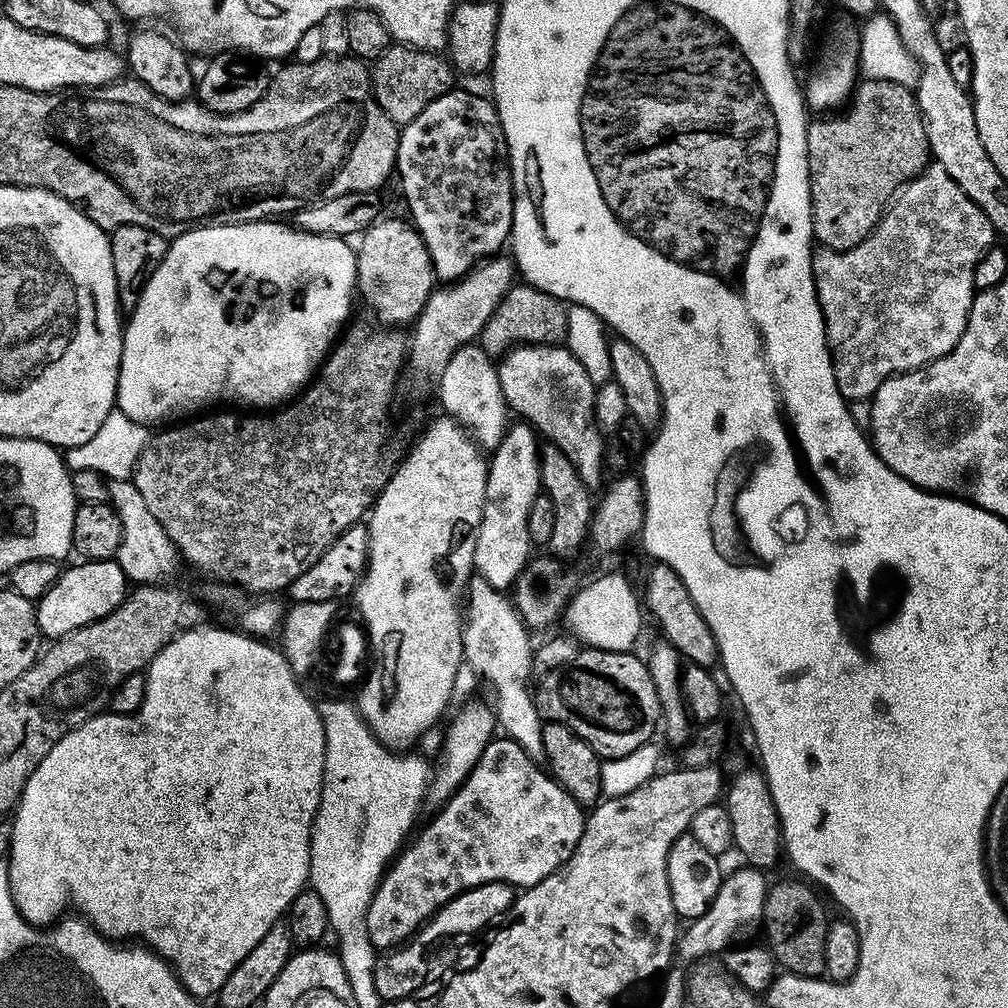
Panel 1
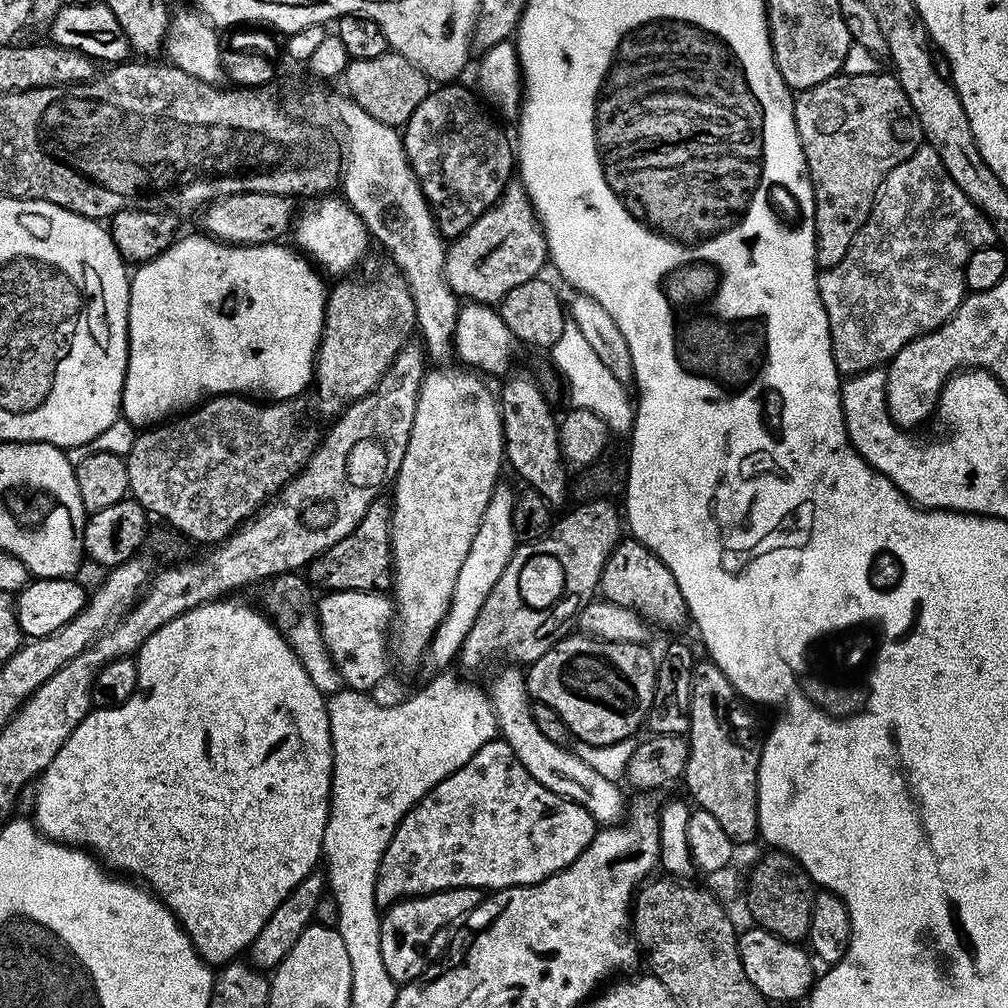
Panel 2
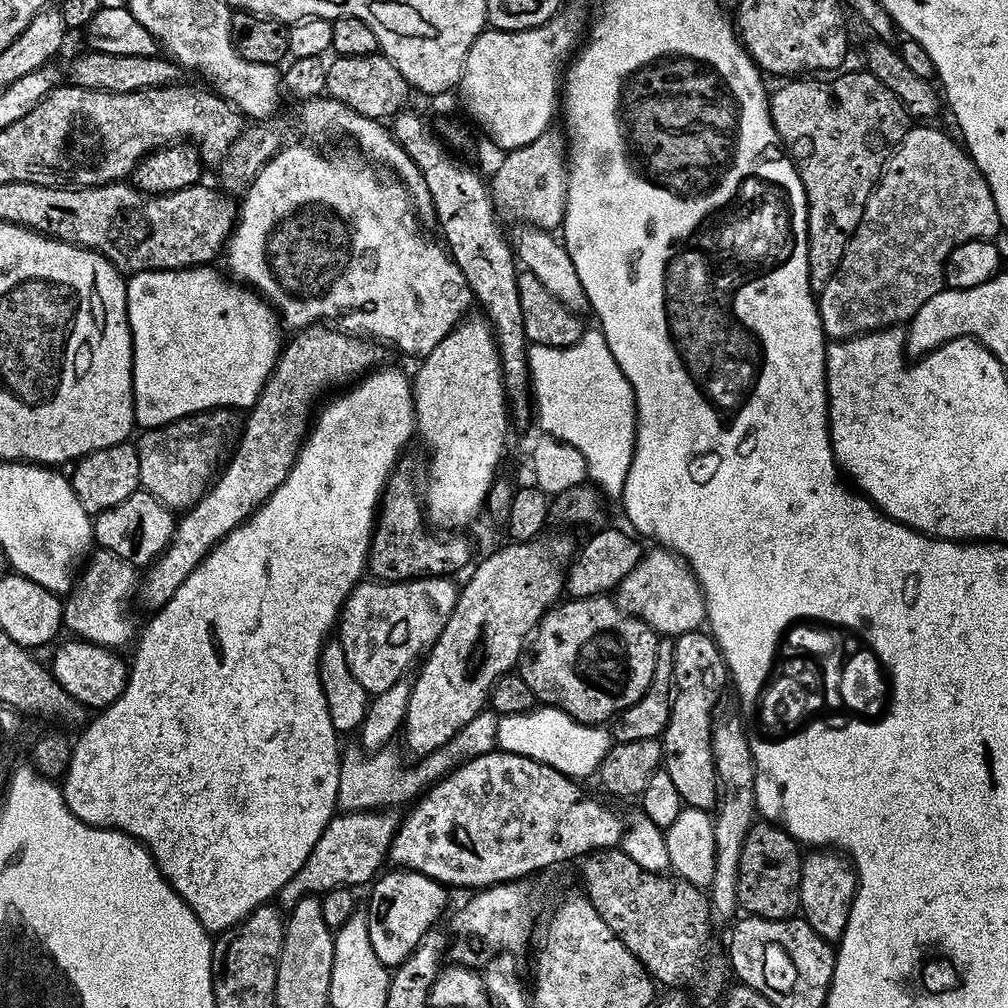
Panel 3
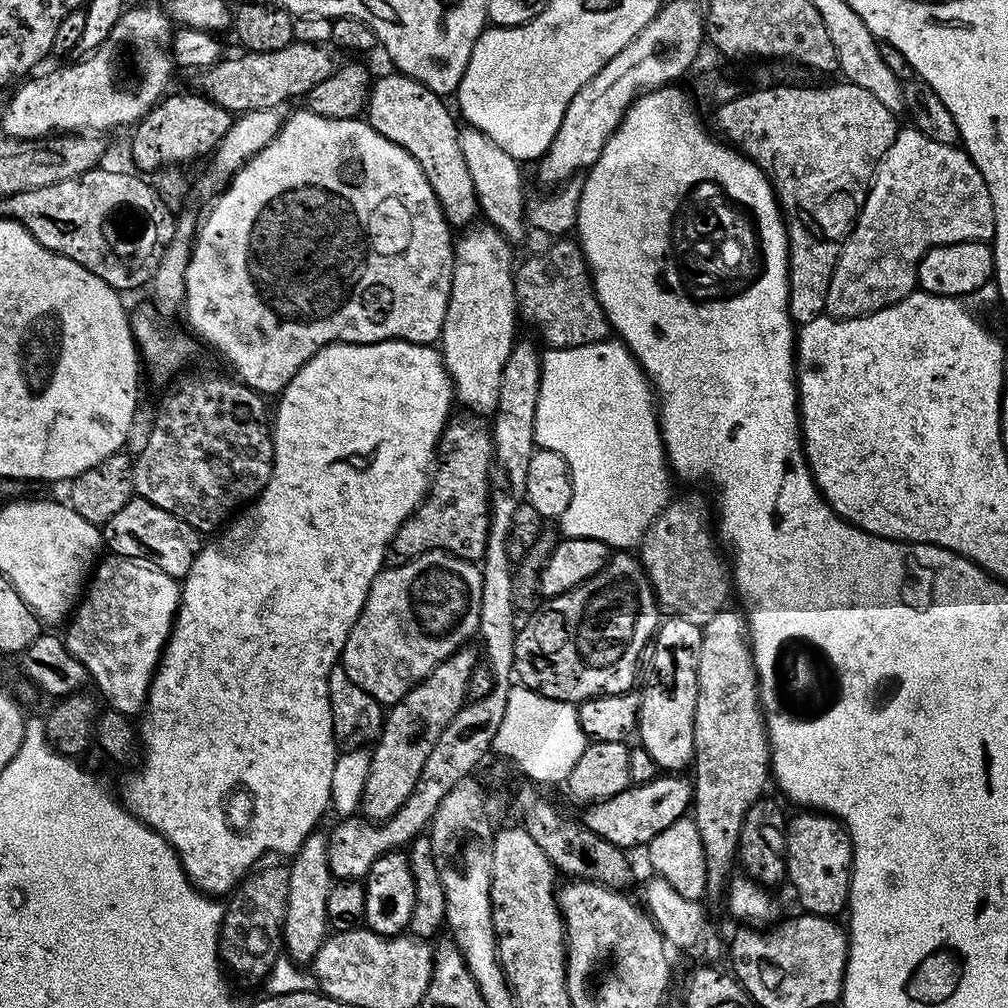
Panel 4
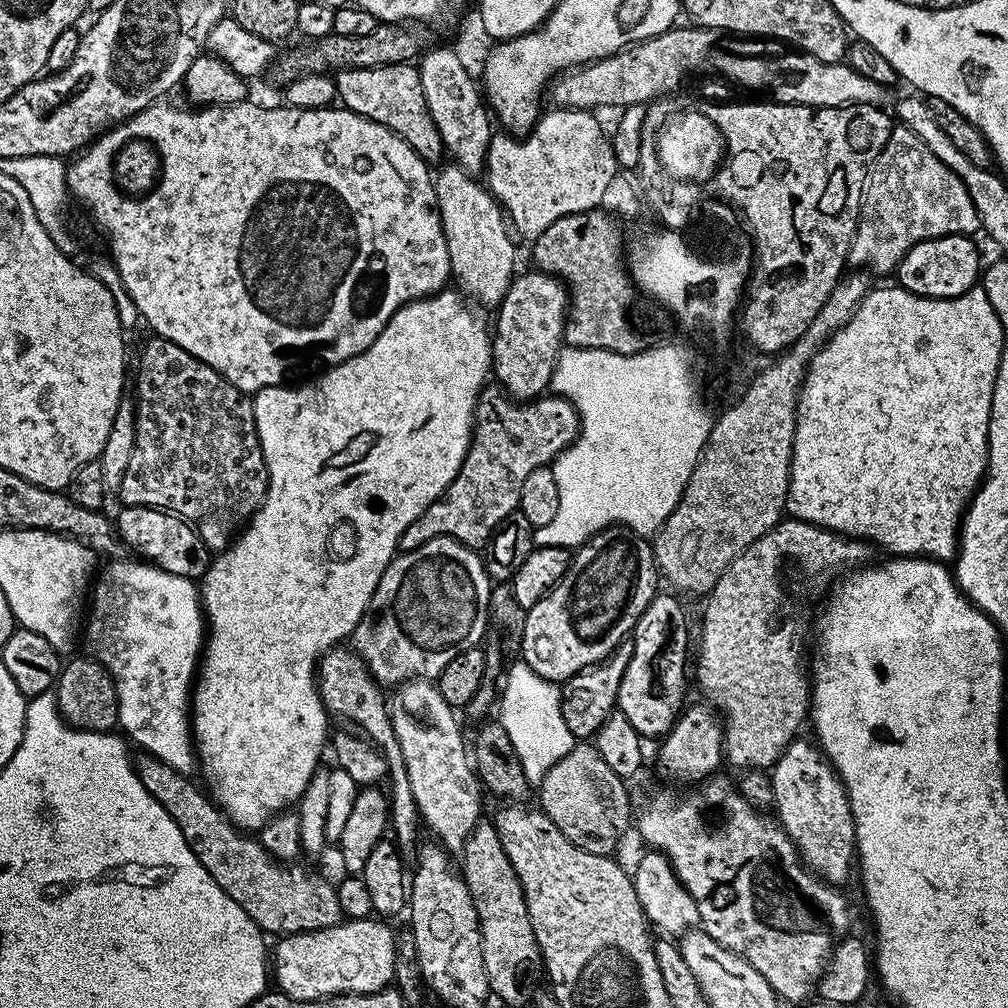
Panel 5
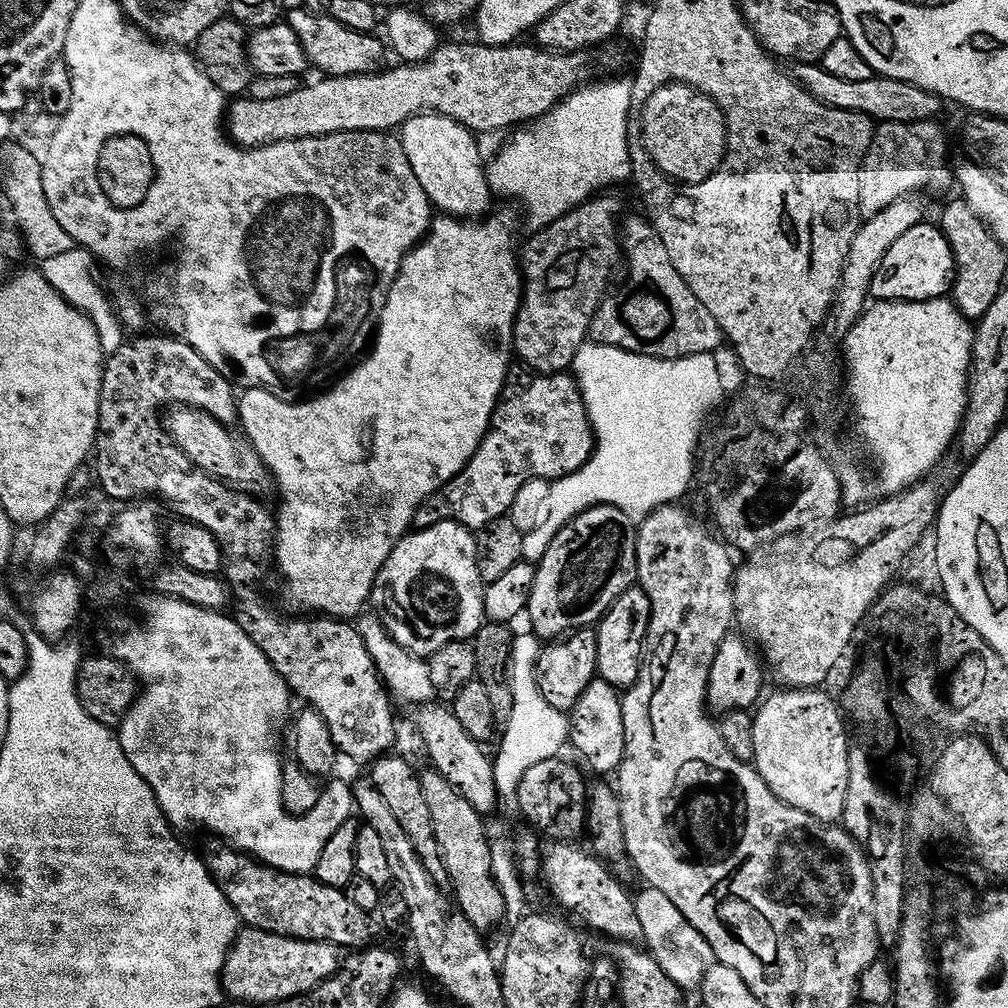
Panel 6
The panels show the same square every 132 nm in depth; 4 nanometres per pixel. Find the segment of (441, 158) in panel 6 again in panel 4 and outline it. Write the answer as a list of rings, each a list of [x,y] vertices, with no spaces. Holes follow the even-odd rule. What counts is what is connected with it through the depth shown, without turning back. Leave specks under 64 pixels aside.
[[[484,222],[481,225],[481,228],[469,227],[461,235],[465,236],[455,241],[450,302],[446,306],[446,318],[444,328],[440,332],[438,347],[448,376],[452,379],[455,399],[459,403],[461,400],[464,403],[461,405],[469,412],[492,414],[496,410],[498,390],[502,382],[502,370],[506,366],[506,358],[510,358],[512,345],[518,339],[518,333],[516,333],[518,313],[514,294],[513,245],[491,224]]]

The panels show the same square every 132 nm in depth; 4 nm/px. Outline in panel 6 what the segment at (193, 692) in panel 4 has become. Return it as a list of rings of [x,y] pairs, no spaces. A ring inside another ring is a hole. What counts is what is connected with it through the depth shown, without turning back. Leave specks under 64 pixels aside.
[[[508,212],[501,216],[491,216],[483,222],[469,222],[447,214],[437,215],[433,219],[428,235],[411,252],[405,254],[400,264],[398,274],[384,300],[384,309],[380,311],[374,343],[370,348],[372,353],[349,376],[341,375],[336,381],[341,380],[329,392],[324,392],[313,400],[301,399],[299,402],[283,400],[265,388],[253,387],[239,394],[238,424],[244,427],[243,435],[272,473],[275,491],[280,491],[280,509],[275,509],[274,512],[274,568],[288,576],[288,581],[284,584],[284,600],[292,607],[289,609],[333,618],[355,617],[361,611],[359,608],[369,603],[382,562],[386,562],[392,547],[409,531],[414,510],[418,510],[427,496],[454,478],[458,470],[462,470],[488,429],[496,400],[500,397],[504,379],[510,371],[508,359],[513,359],[514,356],[512,327],[522,295],[522,268],[518,263],[517,249],[512,249],[512,216]]]

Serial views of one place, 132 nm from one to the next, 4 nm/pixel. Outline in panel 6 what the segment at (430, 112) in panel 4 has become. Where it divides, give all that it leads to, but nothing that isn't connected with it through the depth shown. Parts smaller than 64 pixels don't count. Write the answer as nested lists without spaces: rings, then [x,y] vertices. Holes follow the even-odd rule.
[[[302,6],[289,7],[286,12],[286,23],[298,34],[302,50],[309,65],[314,69],[321,68],[324,76],[366,76],[370,72],[381,71],[389,63],[390,48],[379,35],[367,32],[355,32],[334,17],[315,16]]]

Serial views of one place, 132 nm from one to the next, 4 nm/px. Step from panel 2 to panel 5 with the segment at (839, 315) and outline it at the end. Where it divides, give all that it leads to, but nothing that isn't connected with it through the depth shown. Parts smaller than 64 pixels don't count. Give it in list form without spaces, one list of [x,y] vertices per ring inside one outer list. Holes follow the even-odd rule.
[[[896,126],[882,154],[872,163],[864,184],[864,199],[860,201],[860,217],[848,251],[848,264],[873,277],[891,277],[904,255],[918,242],[939,236],[975,237],[980,231],[980,214],[962,178],[950,166],[938,162],[930,154],[930,146],[914,130]]]

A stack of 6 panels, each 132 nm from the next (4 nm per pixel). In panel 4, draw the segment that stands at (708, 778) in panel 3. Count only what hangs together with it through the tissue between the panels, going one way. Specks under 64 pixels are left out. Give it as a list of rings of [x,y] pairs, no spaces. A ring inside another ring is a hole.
[[[669,615],[657,627],[650,644],[652,673],[648,676],[648,685],[640,692],[638,744],[654,758],[657,769],[668,774],[683,773],[683,768],[691,769],[696,758],[694,710],[698,702],[698,658],[703,637],[701,625]]]

